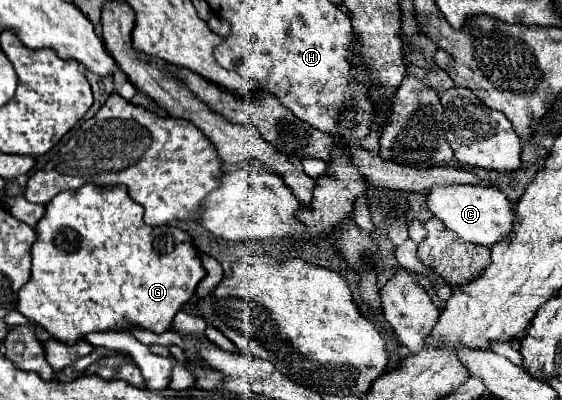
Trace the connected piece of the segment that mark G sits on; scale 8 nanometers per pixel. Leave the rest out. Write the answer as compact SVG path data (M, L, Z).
M89 183L89 185L83 185L75 191L61 191L57 197L53 197L49 201L49 205L45 205L45 215L35 225L35 231L37 231L37 241L31 247L33 269L31 269L29 281L19 291L19 311L27 319L31 319L33 323L41 325L51 337L55 337L55 339L59 339L67 345L77 343L79 339L83 339L91 331L119 331L119 329L125 329L129 325L139 325L139 327L145 327L153 333L165 333L169 329L171 321L173 321L173 315L195 295L197 283L207 275L207 271L205 271L205 267L199 259L199 249L193 245L191 237L185 231L181 231L177 227L171 227L171 225L161 225L161 227L145 225L143 223L143 207L129 197L125 185L93 187Z

